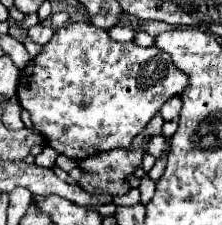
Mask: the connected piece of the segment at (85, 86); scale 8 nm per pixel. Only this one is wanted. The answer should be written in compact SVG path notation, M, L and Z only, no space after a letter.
M75 22L59 28L55 38L43 46L43 52L25 66L21 78L23 84L17 88L17 96L21 106L31 114L33 128L45 136L47 146L73 160L83 160L113 148L127 148L133 136L145 128L161 106L187 88L187 74L171 62L167 52L155 46L141 48L133 42L115 42L105 30L89 22Z

